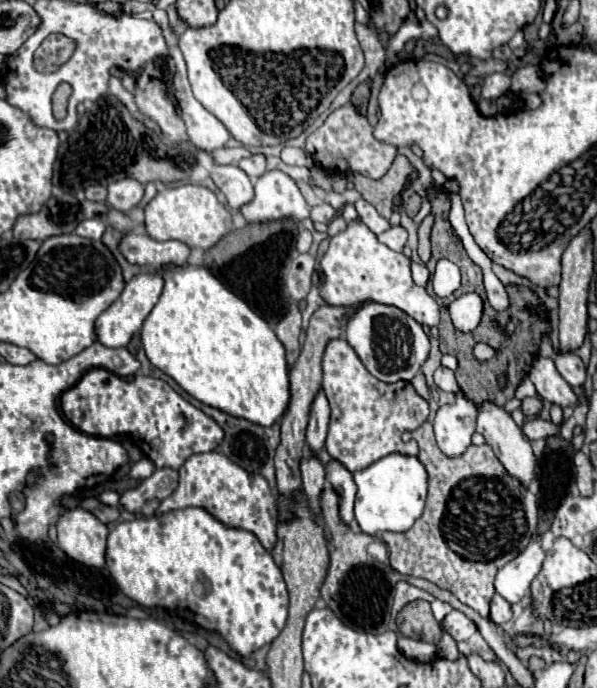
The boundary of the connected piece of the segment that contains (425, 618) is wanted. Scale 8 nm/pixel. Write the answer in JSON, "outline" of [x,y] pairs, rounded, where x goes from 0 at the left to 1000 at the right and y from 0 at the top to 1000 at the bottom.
{"outline":[[[695,872],[668,890],[665,913],[672,924],[682,924],[682,927],[715,930],[725,936],[739,930],[739,910],[725,898],[719,875],[709,875],[709,872]]]}

